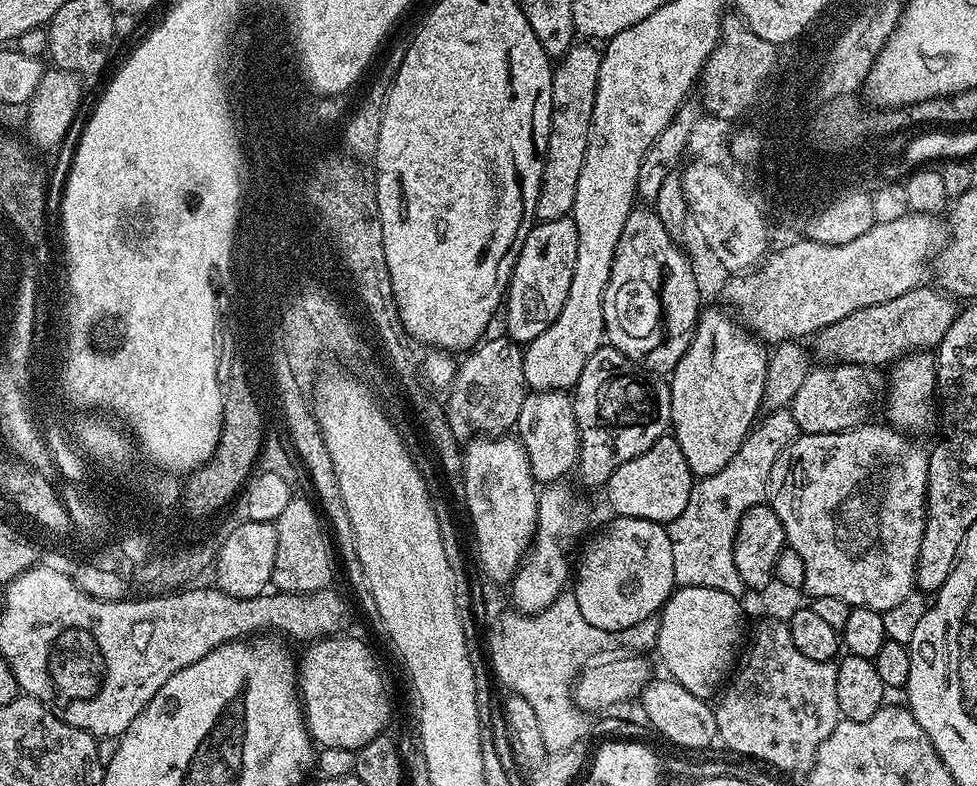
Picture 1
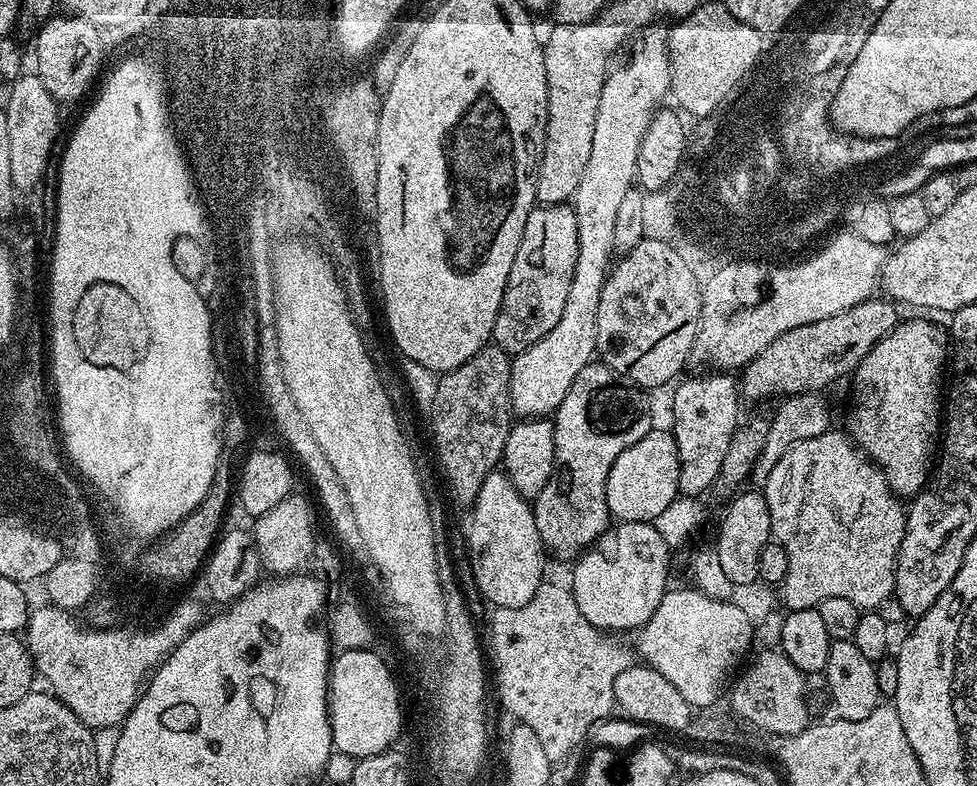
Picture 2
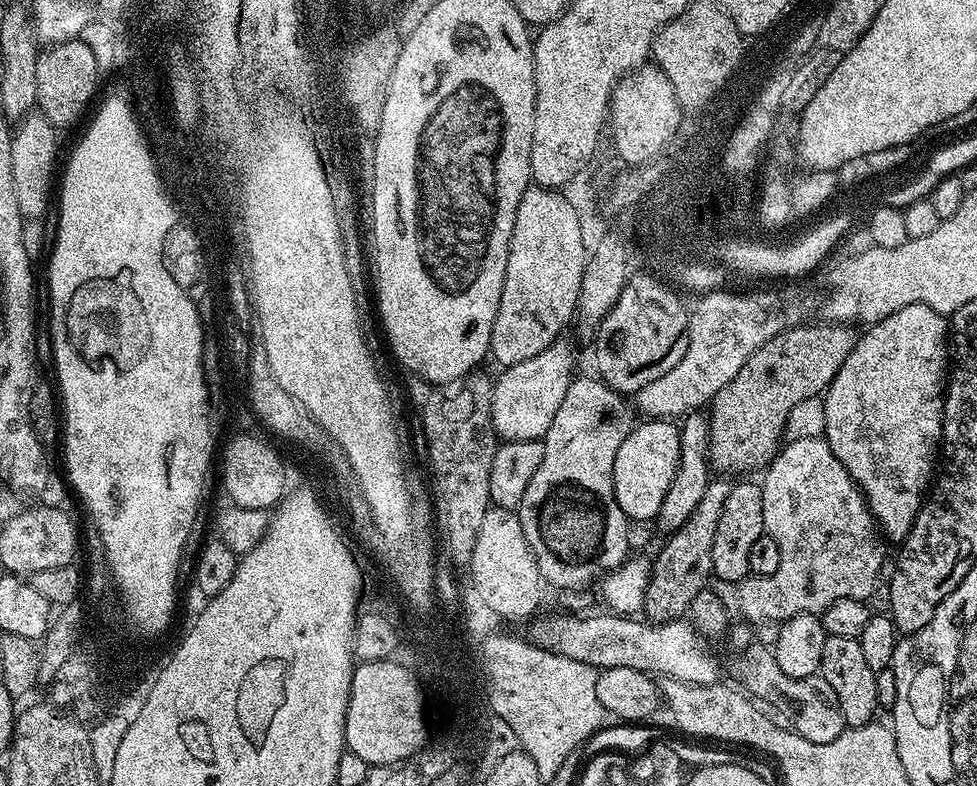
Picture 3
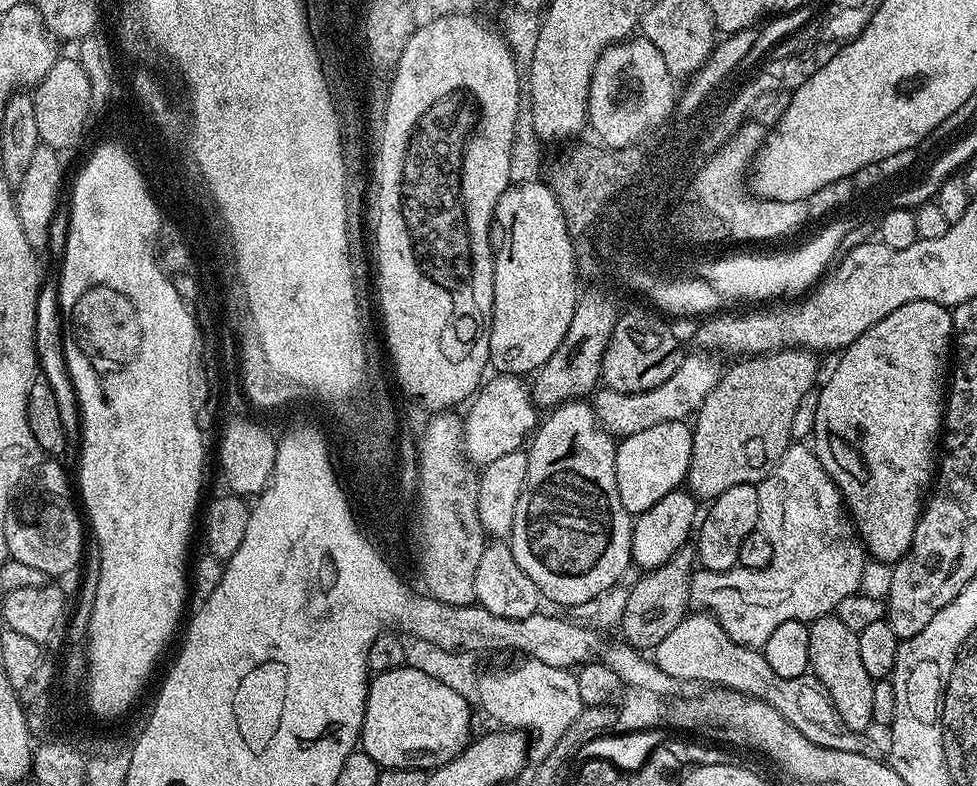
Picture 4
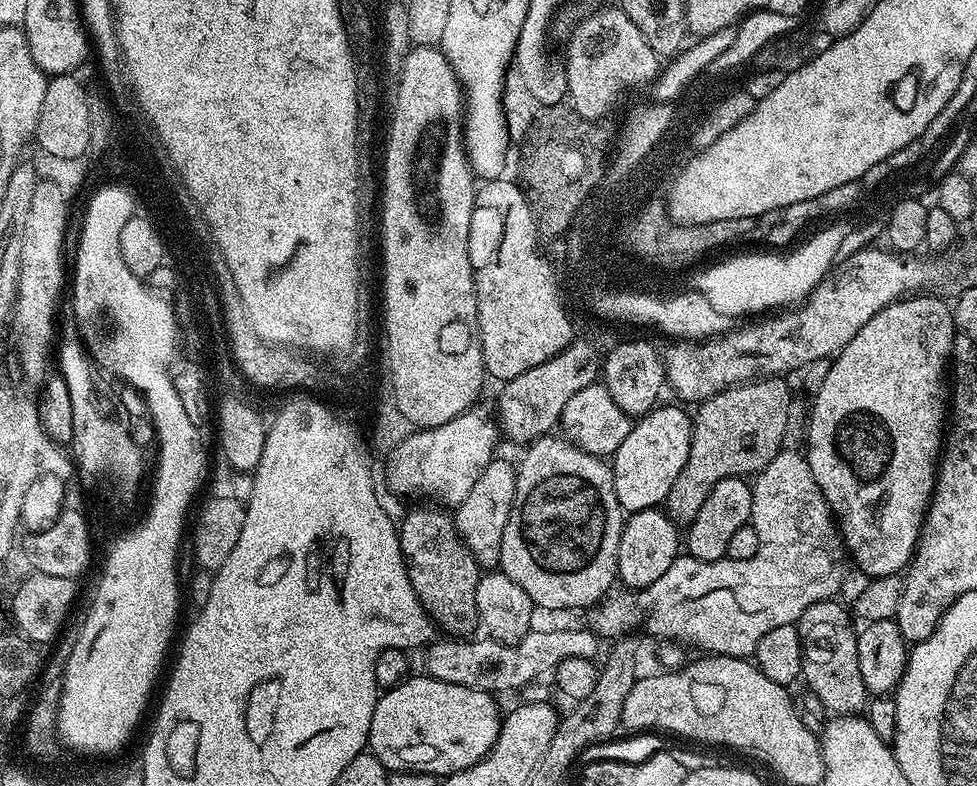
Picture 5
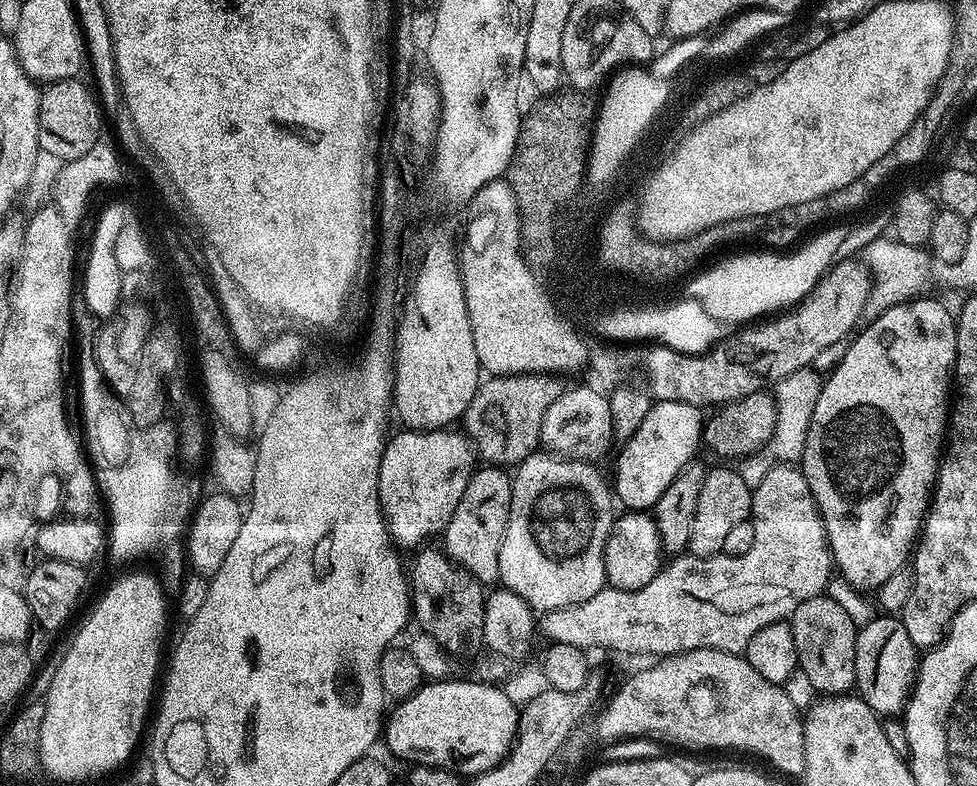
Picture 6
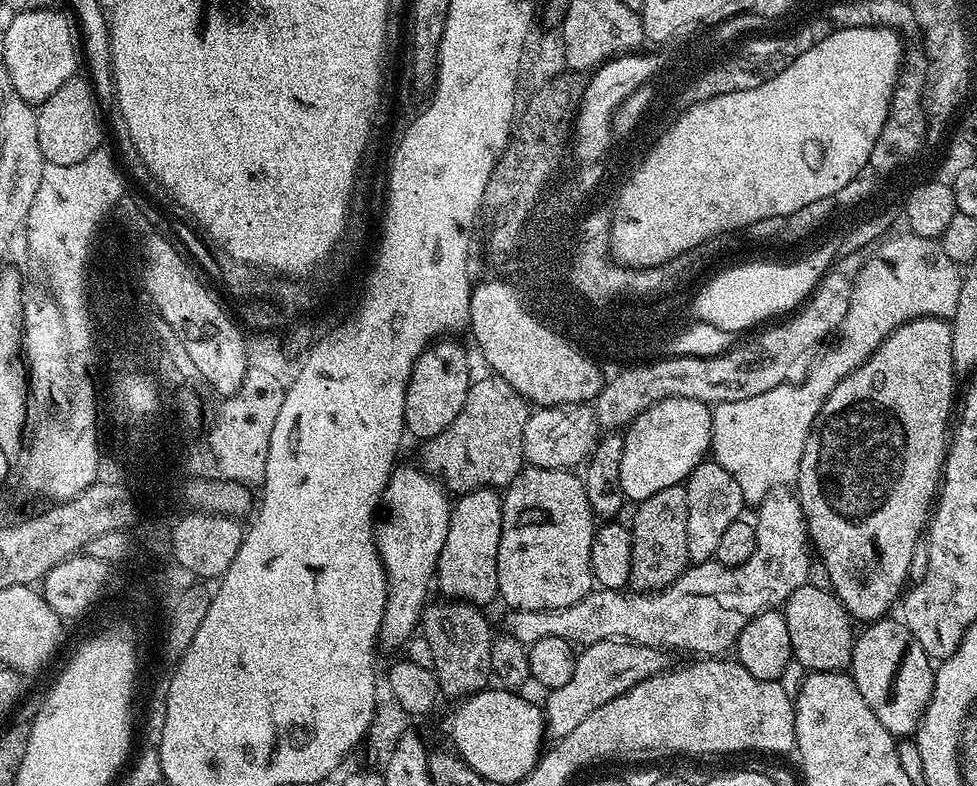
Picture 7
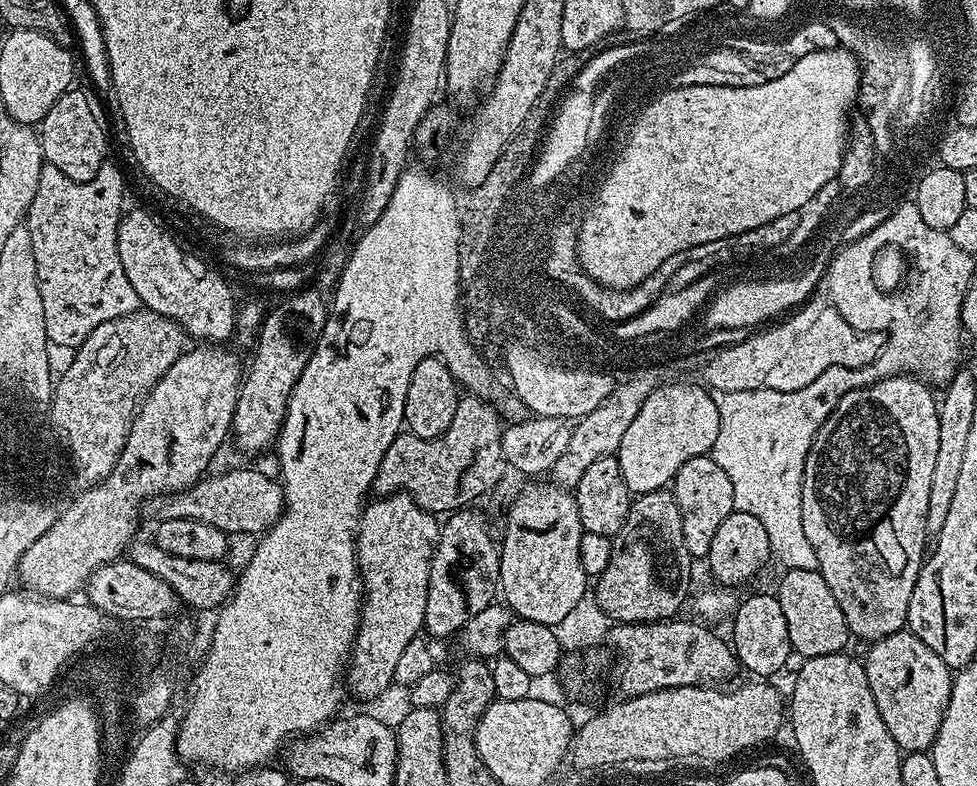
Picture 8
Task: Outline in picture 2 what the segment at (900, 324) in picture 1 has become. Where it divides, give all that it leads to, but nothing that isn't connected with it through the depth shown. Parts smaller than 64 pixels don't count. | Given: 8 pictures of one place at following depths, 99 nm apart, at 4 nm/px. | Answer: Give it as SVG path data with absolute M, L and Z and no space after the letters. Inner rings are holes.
M873 298L863 300L858 306L850 310L842 310L838 314L833 314L830 318L821 318L818 322L810 322L806 326L794 326L794 330L786 330L786 334L778 334L762 354L744 365L742 375L738 380L738 388L742 393L743 399L748 400L768 400L771 396L783 398L794 396L802 392L819 393L820 388L828 388L835 380L851 377L855 373L856 367L870 354L870 350L886 334L890 334L900 323L902 316L898 311L897 305L887 298Z

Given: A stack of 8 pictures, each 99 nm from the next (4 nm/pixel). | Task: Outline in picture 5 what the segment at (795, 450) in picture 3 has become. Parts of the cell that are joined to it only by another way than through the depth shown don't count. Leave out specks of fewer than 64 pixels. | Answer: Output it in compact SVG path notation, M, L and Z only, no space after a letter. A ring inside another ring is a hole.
M781 450L779 454L767 464L760 473L755 477L752 484L753 497L759 498L752 505L752 518L750 523L758 530L758 554L754 554L754 558L746 558L745 560L722 559L714 562L702 562L698 558L681 554L677 556L675 562L670 566L670 570L666 570L666 574L662 574L662 578L658 578L658 582L650 582L650 586L633 591L628 596L616 596L605 599L603 602L595 605L591 609L592 621L590 627L597 636L601 638L617 638L627 637L629 634L635 633L635 628L644 620L644 628L652 636L657 636L657 641L675 641L697 644L698 647L704 648L705 653L715 654L718 656L738 656L741 658L755 657L758 642L762 642L765 634L770 634L770 630L775 630L778 626L786 626L787 624L796 624L810 606L814 606L814 602L822 602L823 600L833 599L837 595L836 591L844 584L844 556L846 560L846 549L844 546L844 538L840 534L837 521L834 519L834 513L828 507L828 503L824 500L822 490L818 486L818 482L814 482L814 474L810 470L807 459L803 455L800 456L796 452L788 452L789 450Z

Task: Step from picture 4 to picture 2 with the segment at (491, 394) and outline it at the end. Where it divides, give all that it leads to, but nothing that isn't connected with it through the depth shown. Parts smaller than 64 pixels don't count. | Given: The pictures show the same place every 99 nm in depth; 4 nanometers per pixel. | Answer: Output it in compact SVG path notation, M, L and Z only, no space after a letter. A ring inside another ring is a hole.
M655 23L640 29L631 41L631 48L632 53L609 71L602 86L602 98L598 98L598 118L594 118L590 162L586 162L582 182L578 182L574 197L578 218L578 262L574 266L570 294L566 294L562 318L558 326L546 334L546 338L512 356L512 381L508 389L512 411L520 418L551 417L562 398L566 398L574 378L578 378L580 371L593 363L597 355L598 302L600 288L608 279L612 252L616 248L614 222L619 221L618 212L626 208L624 199L628 191L633 191L642 138L663 105L660 103L669 99L672 86L667 27Z

